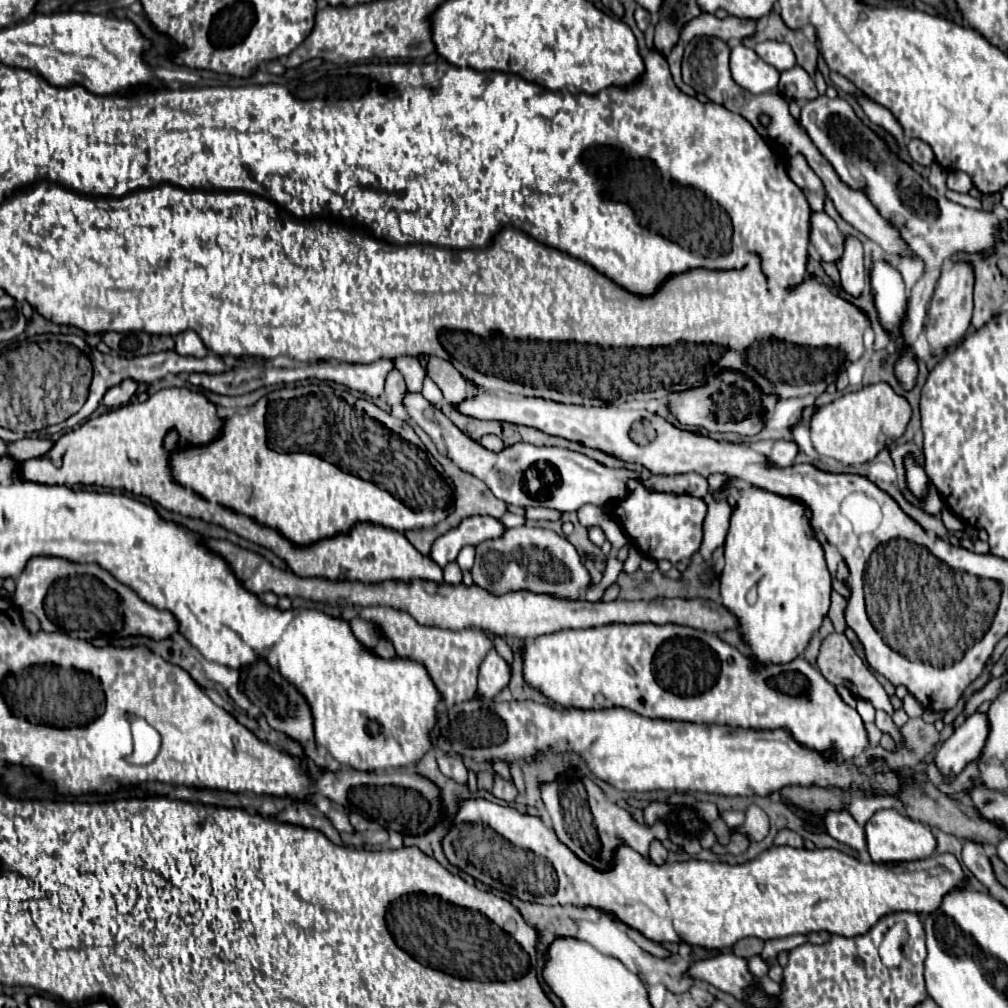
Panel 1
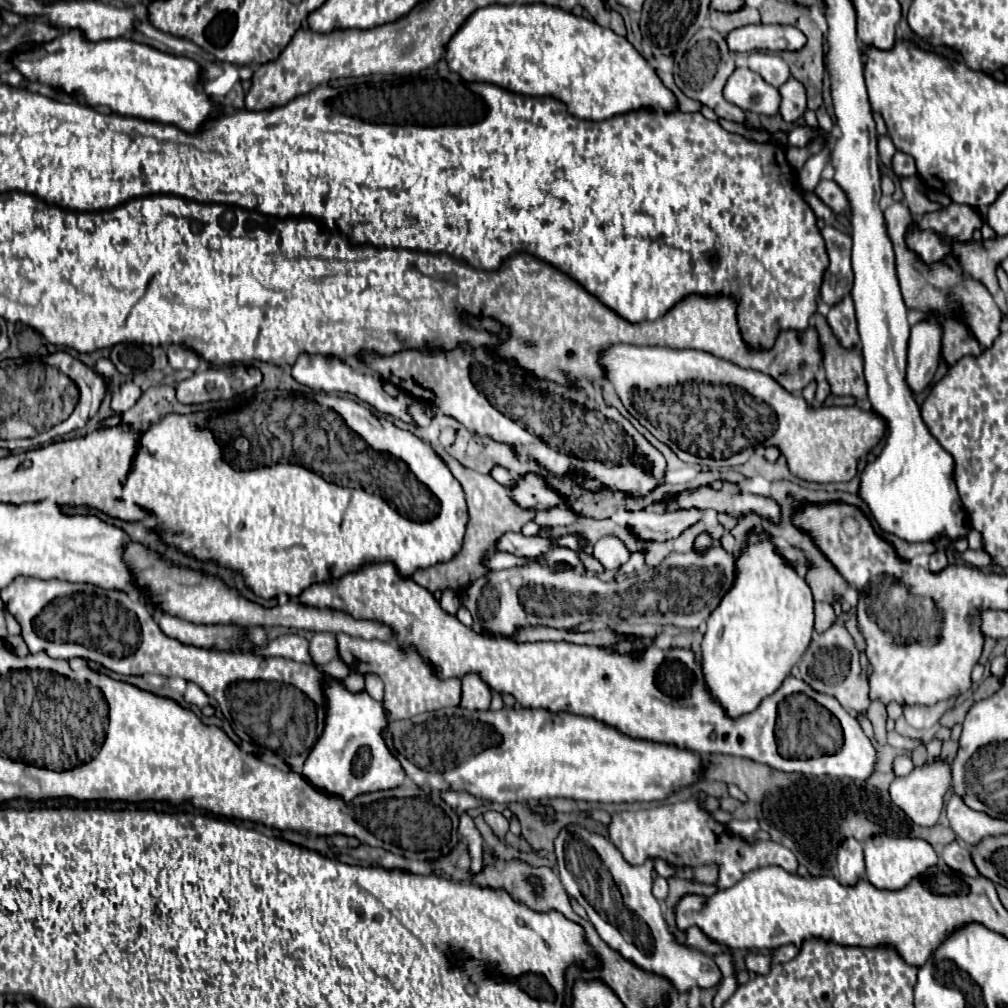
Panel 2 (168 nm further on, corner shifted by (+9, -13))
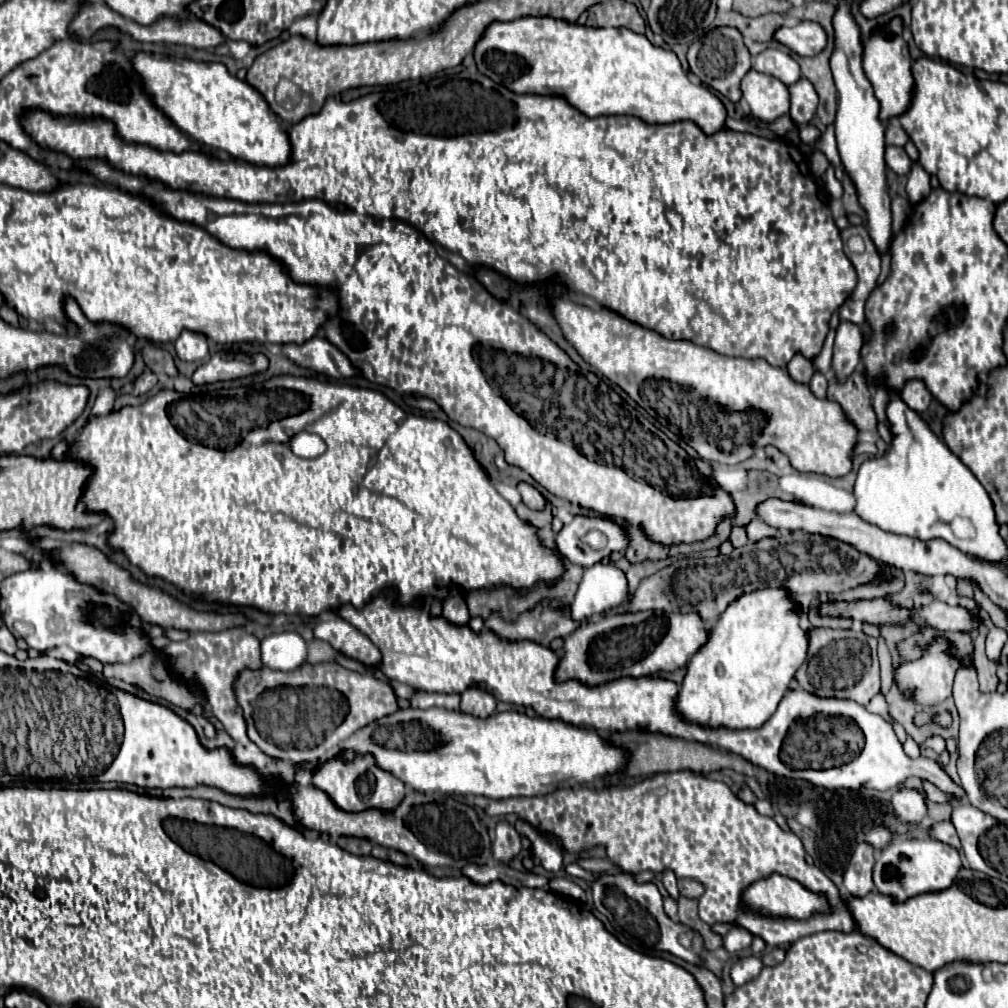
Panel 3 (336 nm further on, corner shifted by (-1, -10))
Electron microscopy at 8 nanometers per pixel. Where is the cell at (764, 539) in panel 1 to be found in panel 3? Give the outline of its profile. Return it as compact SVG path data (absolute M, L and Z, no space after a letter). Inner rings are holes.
M778 588L744 594L728 606L718 624L712 626L708 644L702 646L702 650L696 652L688 662L688 670L676 700L676 712L682 716L682 720L708 728L760 728L776 712L776 706L786 694L794 672L806 660L806 650L808 632L800 628L798 604L788 596L786 590Z

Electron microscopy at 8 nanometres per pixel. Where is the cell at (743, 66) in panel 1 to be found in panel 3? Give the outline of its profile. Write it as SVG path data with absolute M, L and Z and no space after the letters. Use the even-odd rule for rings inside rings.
M750 70L744 76L742 98L748 102L750 112L762 122L774 122L790 110L788 86L756 70Z

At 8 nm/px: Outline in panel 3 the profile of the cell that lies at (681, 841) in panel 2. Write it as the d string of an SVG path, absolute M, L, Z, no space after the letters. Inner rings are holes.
M658 772L626 788L562 788L562 792L534 796L534 800L530 796L518 796L518 800L486 800L478 796L476 804L488 816L518 814L540 834L558 838L562 848L572 854L604 846L608 858L630 874L642 870L662 874L664 870L672 870L676 878L692 878L704 886L704 894L698 900L698 912L704 922L736 924L752 936L764 938L770 946L792 944L802 936L824 930L858 932L854 916L850 916L834 882L820 868L804 862L800 838L784 832L770 816L758 814L754 804L740 800L724 782L706 778L700 772ZM770 874L782 874L800 882L810 892L824 894L828 912L794 920L762 916L744 908L742 892Z

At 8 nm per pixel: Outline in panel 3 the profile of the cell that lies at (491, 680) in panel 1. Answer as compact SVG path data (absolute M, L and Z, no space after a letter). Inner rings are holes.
M470 688L462 694L460 712L470 712L472 716L492 716L496 712L496 700L484 690Z

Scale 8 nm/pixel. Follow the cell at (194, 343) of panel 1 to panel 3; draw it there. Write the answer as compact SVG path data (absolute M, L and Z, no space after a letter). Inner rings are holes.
M184 330L176 342L174 342L176 354L180 360L186 362L196 362L196 360L204 360L208 356L208 338L200 332L190 332Z

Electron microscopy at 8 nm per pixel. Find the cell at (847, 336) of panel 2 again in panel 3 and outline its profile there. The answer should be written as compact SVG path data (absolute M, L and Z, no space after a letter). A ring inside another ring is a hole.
M840 322L832 356L832 372L838 382L846 382L848 376L856 370L860 362L860 348L862 330L850 322Z

